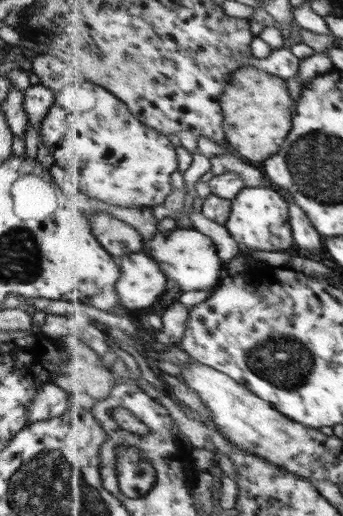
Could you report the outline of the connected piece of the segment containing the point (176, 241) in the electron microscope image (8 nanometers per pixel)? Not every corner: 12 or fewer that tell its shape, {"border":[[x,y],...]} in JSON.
{"border":[[194,227],[156,231],[149,241],[183,291],[211,289],[223,261]]}

